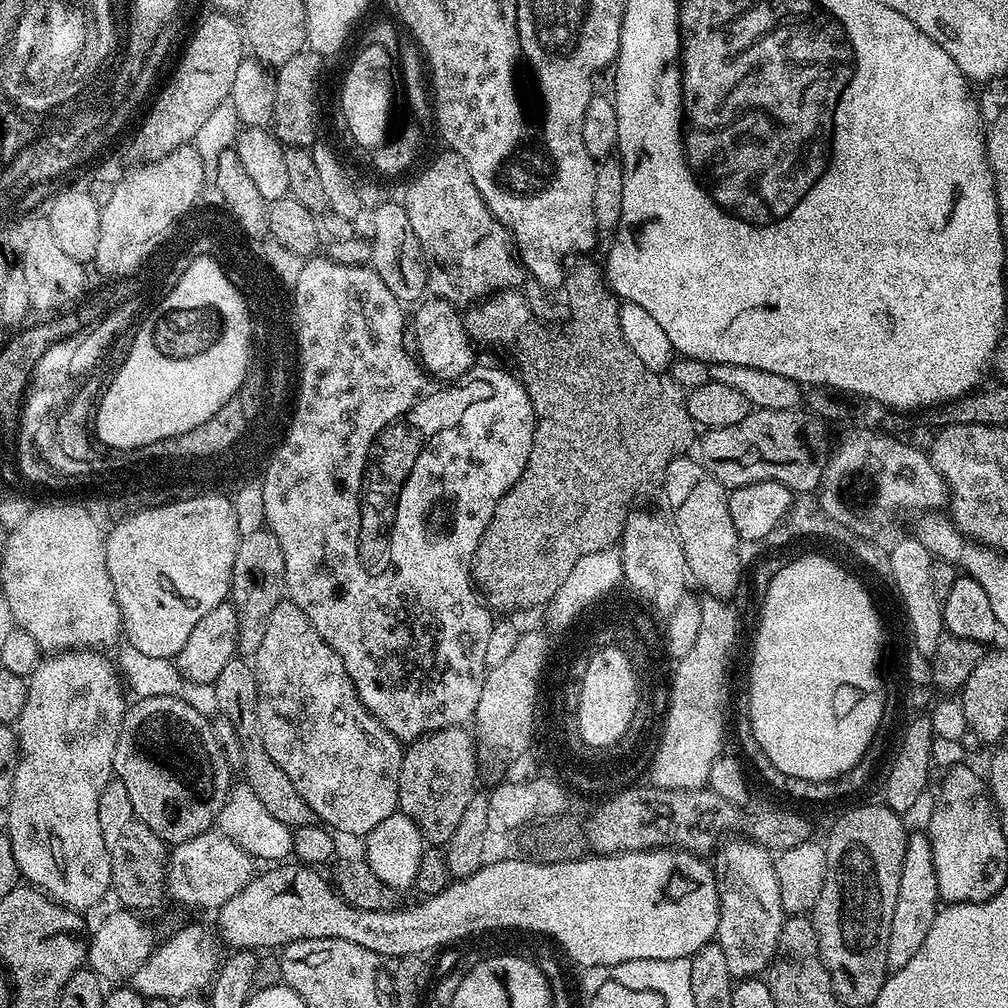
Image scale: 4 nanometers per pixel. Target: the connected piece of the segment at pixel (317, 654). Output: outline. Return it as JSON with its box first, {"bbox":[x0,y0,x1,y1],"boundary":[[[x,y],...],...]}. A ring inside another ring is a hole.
{"bbox":[254,598,404,838],"boundary":[[[285,598],[281,600],[278,606],[274,606],[274,610],[264,627],[262,646],[258,646],[254,657],[254,669],[257,680],[257,725],[260,728],[262,742],[265,743],[266,754],[276,764],[283,767],[290,782],[297,788],[298,794],[313,808],[319,819],[329,829],[335,830],[337,833],[345,832],[348,836],[364,838],[380,822],[384,822],[386,818],[396,814],[400,802],[398,798],[398,778],[400,777],[400,767],[404,757],[404,748],[401,741],[396,740],[394,734],[390,734],[390,730],[386,730],[386,726],[382,726],[382,722],[378,722],[378,718],[374,718],[374,714],[370,714],[370,710],[366,710],[363,702],[356,697],[356,687],[342,662],[342,658],[338,658],[338,654],[333,648],[320,637],[318,630],[314,630],[310,618],[306,618],[306,614],[302,614],[302,610],[298,610],[298,606],[294,606],[291,600]]]}

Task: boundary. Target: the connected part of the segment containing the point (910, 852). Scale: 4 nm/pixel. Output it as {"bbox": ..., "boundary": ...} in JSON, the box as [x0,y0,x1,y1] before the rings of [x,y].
{"bbox":[886,831,940,970],"boundary":[[[913,831],[908,837],[908,849],[902,862],[898,902],[894,905],[894,922],[890,922],[890,942],[886,946],[889,969],[895,970],[906,966],[906,962],[910,962],[914,954],[918,954],[922,942],[926,942],[926,934],[930,934],[930,926],[934,922],[940,903],[932,847],[923,831]]]}

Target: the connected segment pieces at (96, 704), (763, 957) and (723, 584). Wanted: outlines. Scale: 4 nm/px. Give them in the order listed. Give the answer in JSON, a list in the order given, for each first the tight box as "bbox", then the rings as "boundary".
[{"bbox":[6,647,126,910],"boundary":[[[89,647],[70,648],[55,654],[45,655],[32,674],[27,677],[26,706],[14,728],[20,746],[20,761],[16,767],[16,777],[14,778],[14,794],[10,798],[10,806],[6,810],[6,816],[8,816],[6,831],[14,846],[14,858],[18,861],[21,877],[31,887],[40,889],[44,895],[52,897],[57,904],[62,904],[64,907],[73,910],[85,910],[84,908],[94,907],[104,895],[109,895],[112,887],[110,858],[106,850],[102,826],[98,826],[98,802],[102,798],[102,790],[114,776],[114,765],[116,763],[114,750],[118,742],[120,727],[126,715],[126,703],[124,704],[125,689],[122,687],[117,665],[109,657],[108,661],[104,656],[107,655],[103,651],[93,650]]]},{"bbox":[714,838,786,978],"boundary":[[[751,838],[732,840],[715,853],[714,871],[720,886],[720,917],[716,940],[726,954],[734,978],[756,978],[767,973],[786,913],[778,894],[778,874],[773,853]]]},{"bbox":[670,480,742,598],"boundary":[[[716,480],[712,484],[704,482],[684,502],[680,502],[670,516],[685,561],[699,587],[705,588],[709,597],[732,598],[730,596],[735,594],[740,584],[742,541],[734,530],[734,522],[730,522],[728,494],[729,489]]]}]

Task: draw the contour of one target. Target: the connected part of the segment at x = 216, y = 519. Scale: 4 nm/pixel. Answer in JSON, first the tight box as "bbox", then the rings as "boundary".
{"bbox":[104,498,240,660],"boundary":[[[193,498],[192,504],[175,504],[175,506],[161,506],[160,512],[143,512],[137,514],[136,519],[127,519],[126,522],[119,522],[116,529],[107,533],[104,549],[106,550],[106,566],[110,574],[112,592],[116,596],[116,604],[120,608],[120,622],[123,635],[127,643],[133,644],[142,654],[150,654],[150,658],[166,658],[172,660],[179,657],[182,646],[186,646],[186,638],[190,638],[190,630],[198,626],[198,621],[210,614],[214,606],[225,603],[229,599],[232,586],[232,571],[234,570],[234,554],[240,545],[240,531],[238,522],[234,518],[234,506],[224,504],[222,498]]]}

